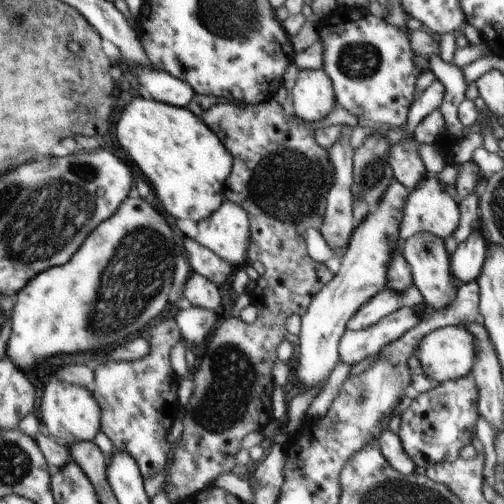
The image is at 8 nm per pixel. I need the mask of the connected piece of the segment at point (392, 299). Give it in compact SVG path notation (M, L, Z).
M414 284L410 288L406 288L404 292L396 292L396 290L386 287L360 307L360 310L348 320L347 328L354 331L366 330L400 308L418 307L424 302L421 292Z

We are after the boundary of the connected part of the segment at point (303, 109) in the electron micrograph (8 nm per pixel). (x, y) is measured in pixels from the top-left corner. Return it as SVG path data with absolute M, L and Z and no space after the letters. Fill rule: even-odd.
M323 68L299 70L291 93L294 114L305 123L322 122L337 103L332 81Z

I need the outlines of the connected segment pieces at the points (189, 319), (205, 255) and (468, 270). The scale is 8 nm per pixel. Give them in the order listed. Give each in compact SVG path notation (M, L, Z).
M193 306L192 308L179 310L175 320L183 332L186 345L194 349L196 344L200 344L210 334L210 330L214 328L216 314L214 314L214 311Z
M186 236L184 246L192 272L200 273L208 280L216 281L216 284L220 286L224 285L232 275L233 266L205 246L198 244L196 239Z
M477 224L472 229L472 234L458 245L451 256L451 274L458 278L461 284L478 280L478 276L482 274L482 266L486 262L488 242L484 240L478 227Z

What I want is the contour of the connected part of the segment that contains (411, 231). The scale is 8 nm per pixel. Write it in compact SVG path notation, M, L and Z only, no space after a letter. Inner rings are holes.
M426 175L424 180L412 190L404 202L404 218L400 222L400 239L411 239L415 234L431 232L442 239L452 236L460 224L460 208L456 198L452 198L446 191L447 184L438 182L435 175Z

